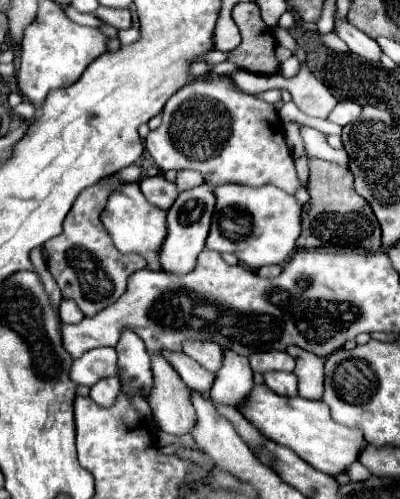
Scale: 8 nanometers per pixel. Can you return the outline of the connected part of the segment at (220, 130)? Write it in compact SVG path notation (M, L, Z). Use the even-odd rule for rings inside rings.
M210 75L210 81L196 81L176 91L164 105L162 125L148 133L146 149L150 151L152 159L162 171L194 169L194 171L200 171L204 175L204 181L212 187L222 183L238 183L248 187L276 185L290 195L294 195L302 187L296 175L294 161L286 147L284 131L274 105L264 103L248 93L242 93L232 85L228 77Z

